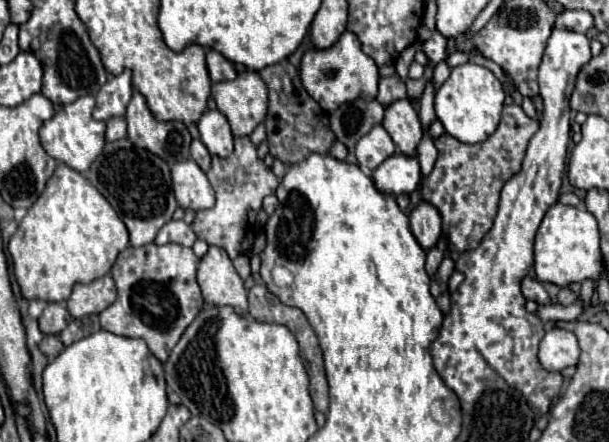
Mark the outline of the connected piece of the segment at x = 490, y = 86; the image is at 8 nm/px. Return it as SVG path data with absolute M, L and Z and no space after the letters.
M465 63L451 69L451 75L435 93L435 115L443 123L445 131L463 141L463 143L477 143L485 141L499 125L501 109L505 103L505 89L503 83L487 69L475 63Z

